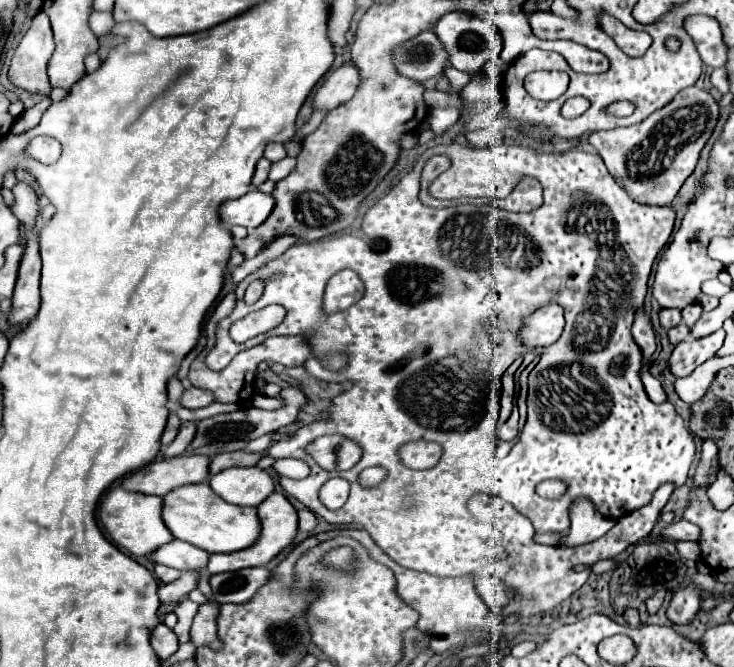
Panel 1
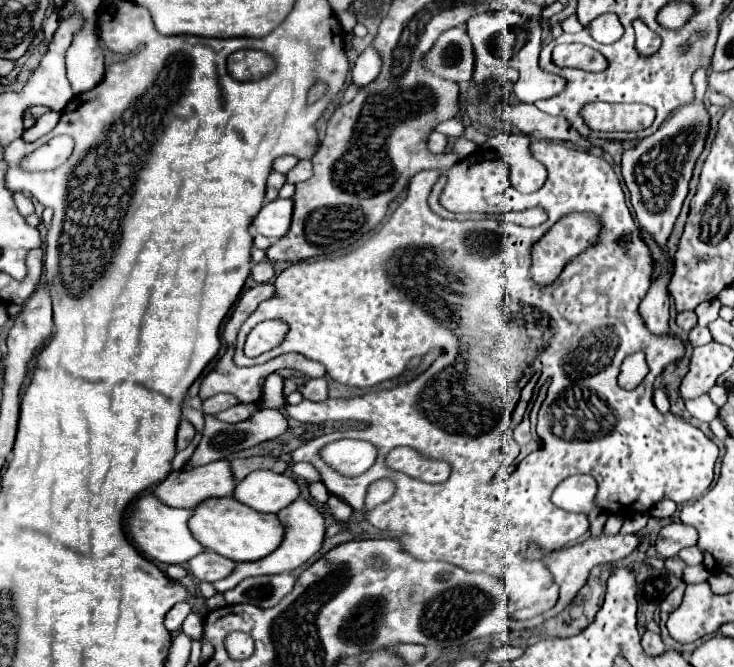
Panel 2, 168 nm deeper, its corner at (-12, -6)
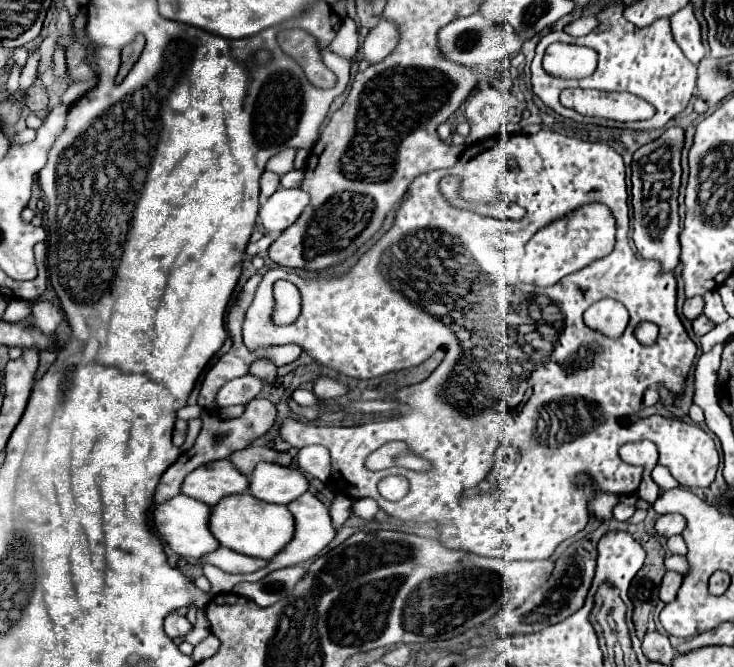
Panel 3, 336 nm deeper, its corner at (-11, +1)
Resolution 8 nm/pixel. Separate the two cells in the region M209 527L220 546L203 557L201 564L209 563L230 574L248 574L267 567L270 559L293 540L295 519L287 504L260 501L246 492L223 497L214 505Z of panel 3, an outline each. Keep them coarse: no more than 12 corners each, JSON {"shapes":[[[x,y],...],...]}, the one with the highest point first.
{"shapes":[[[246,492],[214,505],[220,546],[270,560],[293,540],[287,504]],[[219,546],[203,557],[230,574],[248,574],[270,560],[249,557]]]}

